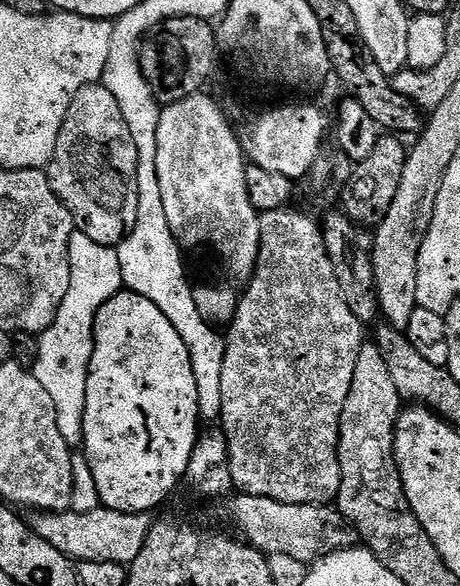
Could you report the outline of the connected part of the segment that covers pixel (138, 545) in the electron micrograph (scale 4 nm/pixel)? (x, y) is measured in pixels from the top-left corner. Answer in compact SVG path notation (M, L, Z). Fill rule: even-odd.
M101 507L85 513L36 511L31 514L30 524L38 536L50 543L50 547L62 551L62 555L70 559L86 563L114 563L127 567L134 559L138 559L154 521L147 513L127 513Z

